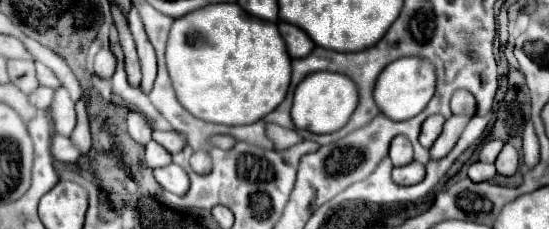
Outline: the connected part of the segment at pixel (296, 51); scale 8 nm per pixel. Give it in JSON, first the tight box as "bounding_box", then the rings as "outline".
{"bounding_box":[279,23,315,57],"outline":[[[279,23],[279,31],[287,43],[287,51],[291,57],[307,57],[311,53],[311,49],[315,47],[311,37],[303,29],[299,29],[297,25]]]}

